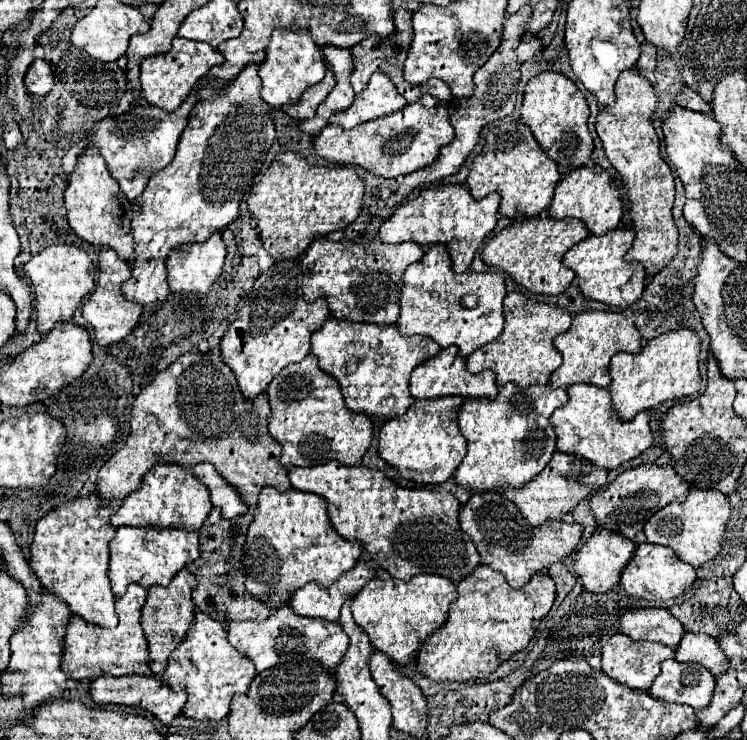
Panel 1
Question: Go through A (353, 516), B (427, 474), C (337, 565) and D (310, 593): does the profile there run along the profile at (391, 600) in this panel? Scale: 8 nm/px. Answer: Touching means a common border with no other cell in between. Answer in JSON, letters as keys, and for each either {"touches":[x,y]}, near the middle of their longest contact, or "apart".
{"A":{"touches":[423,572]},"B":"apart","C":"apart","D":{"touches":[364,585]}}

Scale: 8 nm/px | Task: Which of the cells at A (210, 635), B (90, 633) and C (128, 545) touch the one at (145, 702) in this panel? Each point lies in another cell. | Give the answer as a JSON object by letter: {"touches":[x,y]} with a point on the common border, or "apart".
{"A":{"touches":[177,691]},"B":{"touches":[119,676]},"C":"apart"}

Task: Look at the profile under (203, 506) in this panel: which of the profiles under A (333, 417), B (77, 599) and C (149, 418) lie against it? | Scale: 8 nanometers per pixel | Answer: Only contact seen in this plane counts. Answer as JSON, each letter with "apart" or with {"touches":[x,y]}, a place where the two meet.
{"A":"apart","B":{"touches":[112,515]},"C":{"touches":[151,468]}}

